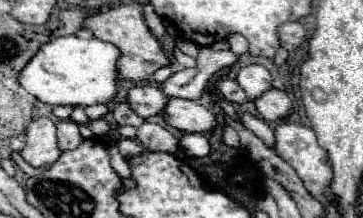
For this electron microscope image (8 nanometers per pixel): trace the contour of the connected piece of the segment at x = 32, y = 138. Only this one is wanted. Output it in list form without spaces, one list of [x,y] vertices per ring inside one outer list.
[[[35,118],[27,128],[25,148],[21,156],[31,166],[51,166],[59,160],[61,148],[55,136],[55,122],[51,118]]]

